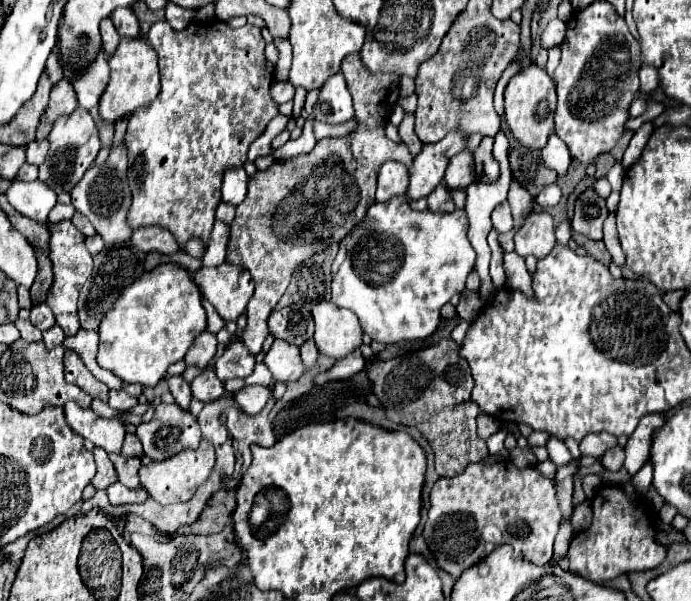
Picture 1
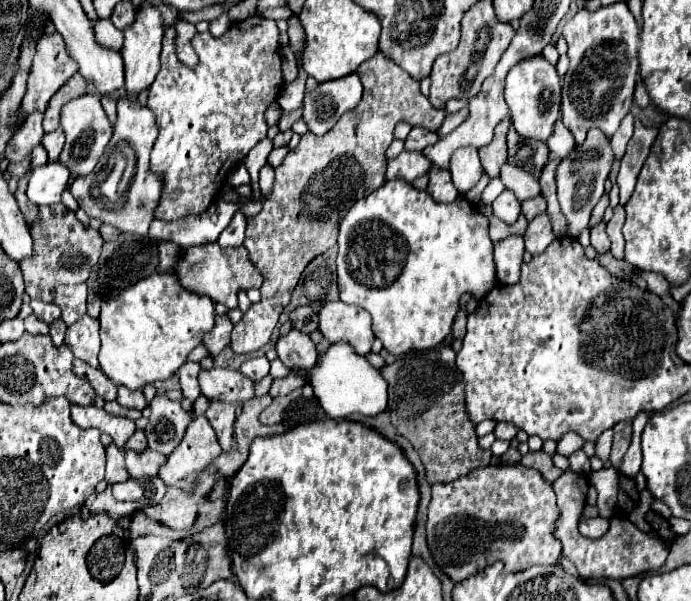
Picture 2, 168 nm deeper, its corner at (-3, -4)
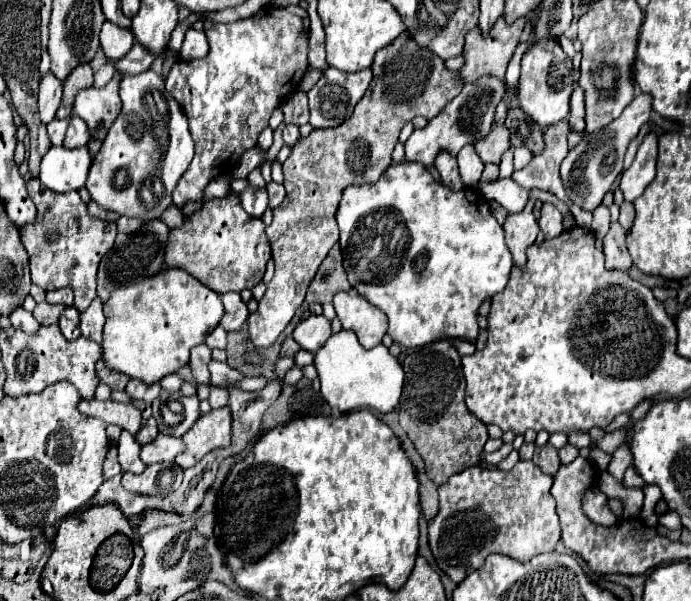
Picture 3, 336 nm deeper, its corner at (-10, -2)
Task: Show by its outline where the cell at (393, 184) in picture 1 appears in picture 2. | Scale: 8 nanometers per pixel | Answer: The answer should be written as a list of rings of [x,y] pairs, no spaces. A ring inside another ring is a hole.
[[[403,150],[397,158],[389,160],[385,180],[413,182],[415,178],[423,176],[429,168],[431,168],[431,162],[421,152],[407,152],[407,150]]]

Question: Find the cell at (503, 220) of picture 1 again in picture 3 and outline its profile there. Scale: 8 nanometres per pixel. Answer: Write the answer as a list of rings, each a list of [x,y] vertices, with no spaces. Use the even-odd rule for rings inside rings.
[[[498,178],[494,182],[478,182],[474,184],[474,188],[478,188],[486,200],[500,202],[512,214],[522,212],[530,198],[530,192],[524,190],[520,184],[516,184],[512,178]]]

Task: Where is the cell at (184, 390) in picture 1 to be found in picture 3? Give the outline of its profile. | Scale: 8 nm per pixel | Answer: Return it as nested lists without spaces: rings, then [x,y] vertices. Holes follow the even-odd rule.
[[[198,344],[198,346],[192,348],[190,368],[192,368],[192,374],[194,374],[198,384],[208,384],[210,382],[210,374],[208,374],[210,360],[212,360],[212,348],[208,348],[206,344]]]

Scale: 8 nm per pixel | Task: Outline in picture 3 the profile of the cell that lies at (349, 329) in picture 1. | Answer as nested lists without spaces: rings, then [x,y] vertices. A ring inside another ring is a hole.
[[[356,290],[338,292],[334,296],[334,308],[342,326],[356,332],[360,344],[366,344],[366,348],[374,348],[382,342],[382,336],[388,330],[386,314]]]

